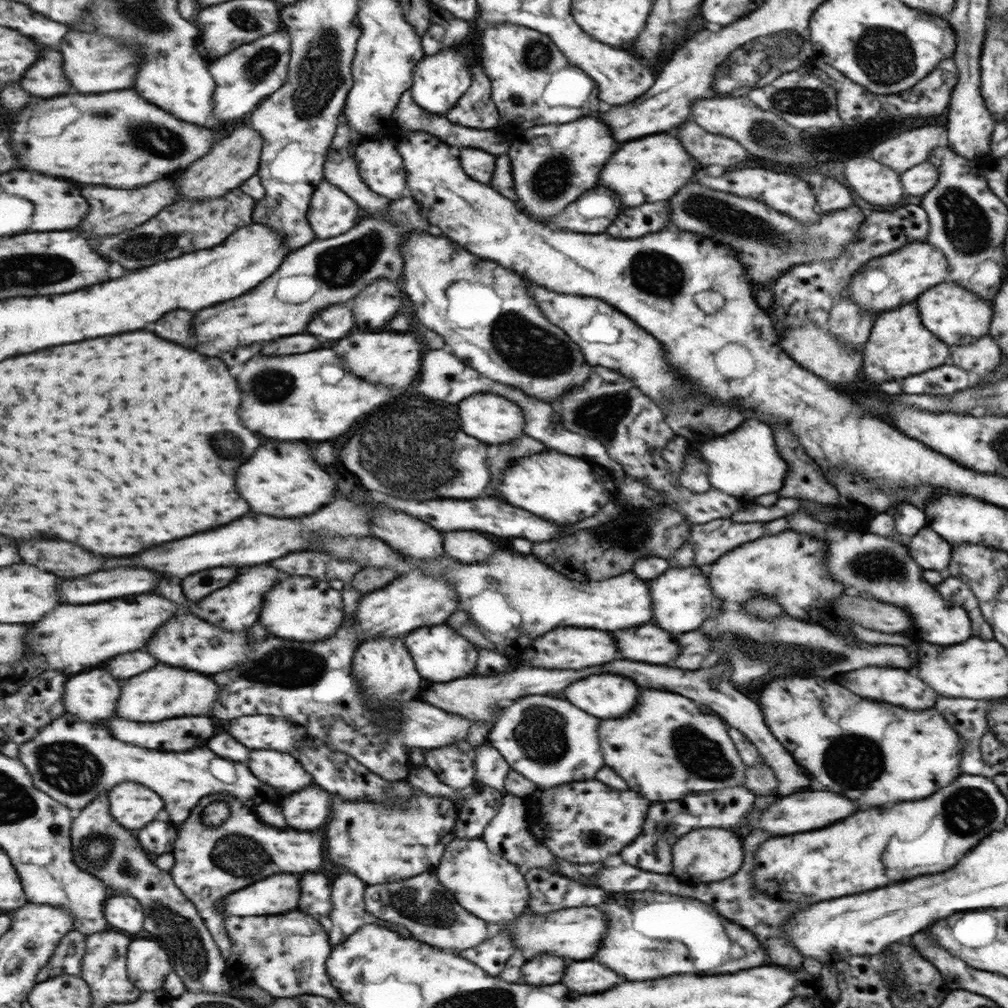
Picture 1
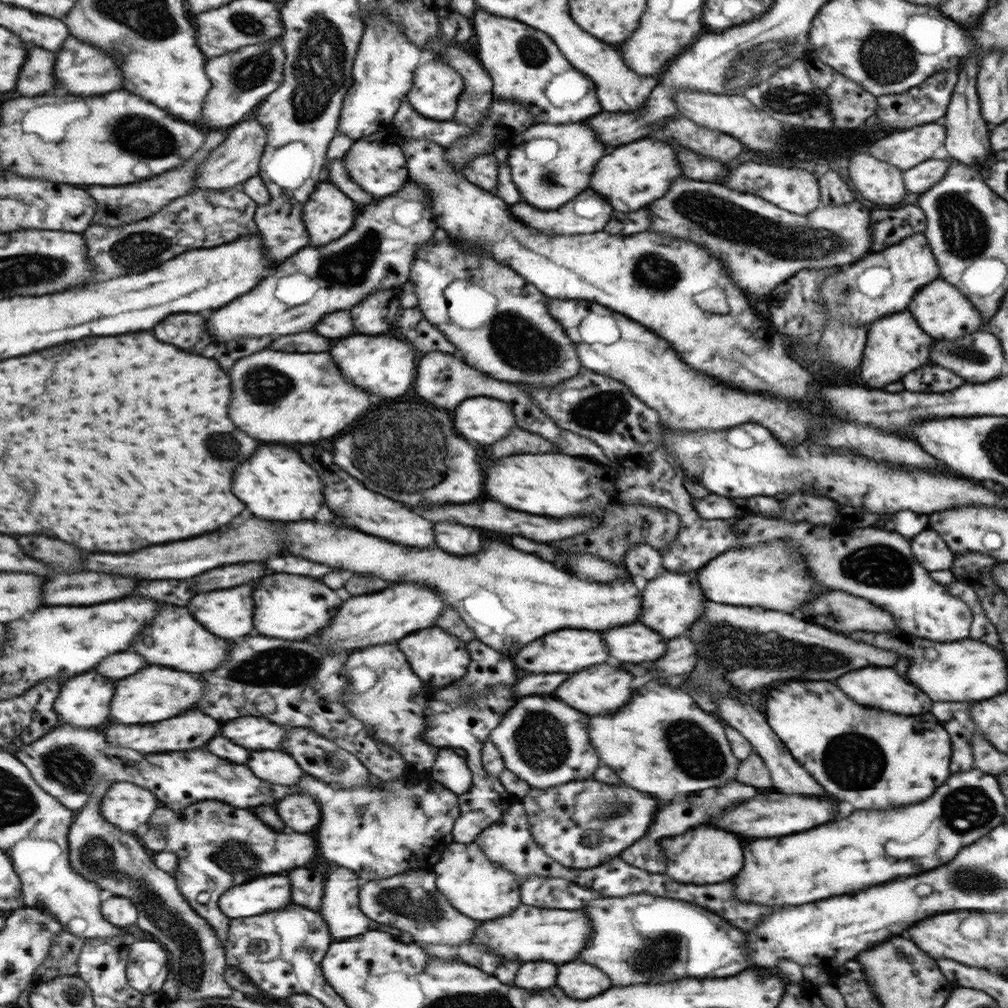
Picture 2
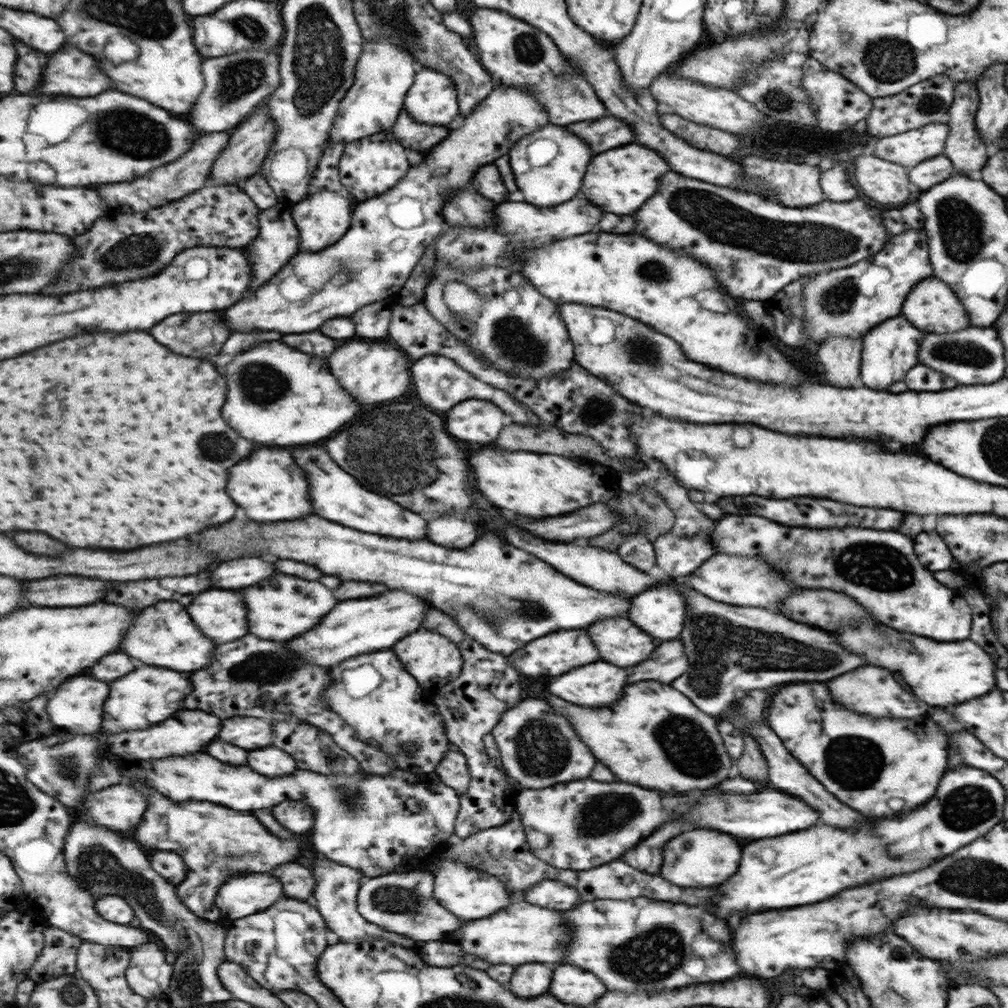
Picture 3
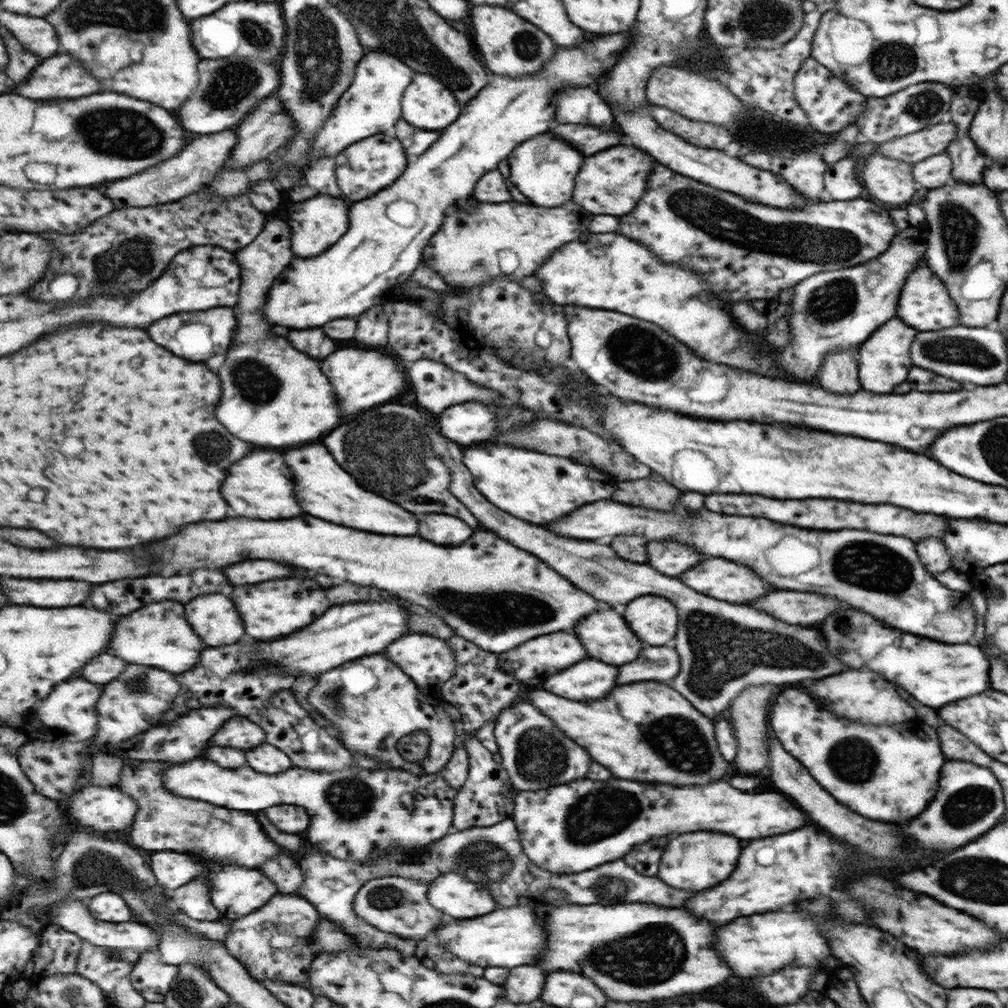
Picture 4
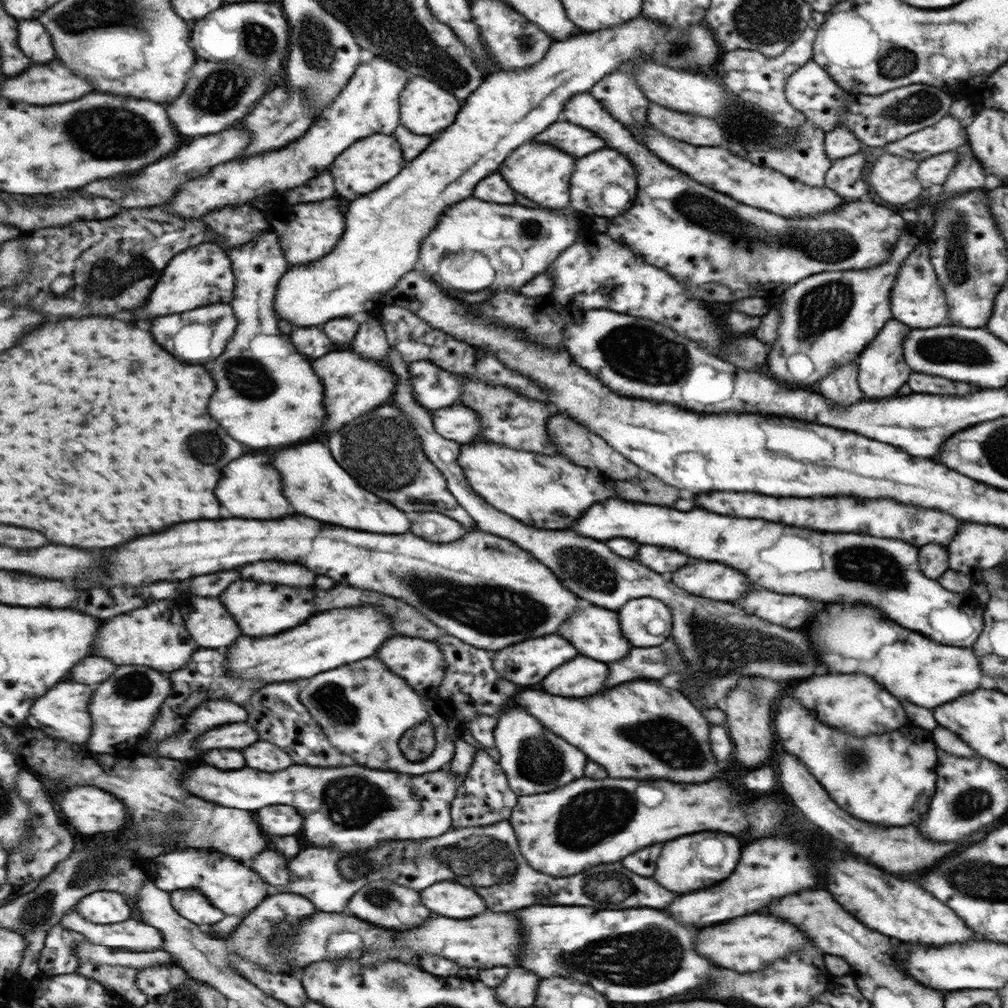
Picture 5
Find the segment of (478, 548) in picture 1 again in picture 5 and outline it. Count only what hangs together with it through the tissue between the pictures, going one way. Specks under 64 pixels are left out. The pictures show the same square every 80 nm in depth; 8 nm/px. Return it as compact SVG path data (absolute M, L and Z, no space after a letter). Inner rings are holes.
M409 512L411 518L411 532L423 536L425 540L435 542L455 542L467 534L467 528L439 512Z

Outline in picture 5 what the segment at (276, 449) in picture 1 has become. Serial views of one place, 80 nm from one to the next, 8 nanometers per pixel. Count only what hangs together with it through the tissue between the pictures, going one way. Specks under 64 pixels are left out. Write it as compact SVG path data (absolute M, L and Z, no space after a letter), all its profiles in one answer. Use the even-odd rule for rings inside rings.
M265 454L241 456L235 464L227 466L227 476L219 484L219 500L235 518L253 518L253 520L271 520L295 514L289 500L283 496L283 482L279 472L273 468L271 458Z

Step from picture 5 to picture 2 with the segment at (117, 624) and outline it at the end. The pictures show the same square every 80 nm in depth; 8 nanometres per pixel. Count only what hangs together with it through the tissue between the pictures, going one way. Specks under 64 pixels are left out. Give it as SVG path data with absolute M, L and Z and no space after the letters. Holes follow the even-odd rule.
M161 604L157 620L153 620L153 624L149 624L145 632L139 634L133 650L145 656L151 664L179 668L183 672L207 672L219 668L227 660L229 642L223 642L221 638L205 630L187 608L179 608L175 604Z

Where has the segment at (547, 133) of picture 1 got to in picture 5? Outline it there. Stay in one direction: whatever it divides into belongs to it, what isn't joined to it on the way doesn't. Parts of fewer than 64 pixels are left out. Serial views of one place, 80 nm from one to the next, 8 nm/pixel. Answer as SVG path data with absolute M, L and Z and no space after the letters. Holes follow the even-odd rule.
M523 144L507 164L503 164L501 174L521 196L529 198L540 207L547 209L561 209L569 205L570 193L567 194L567 188L570 188L569 176L573 172L573 158L543 144Z

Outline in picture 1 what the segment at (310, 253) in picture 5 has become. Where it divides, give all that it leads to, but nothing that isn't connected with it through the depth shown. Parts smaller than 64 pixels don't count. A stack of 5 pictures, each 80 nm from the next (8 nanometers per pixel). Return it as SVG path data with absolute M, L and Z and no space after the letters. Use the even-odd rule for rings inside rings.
M324 179L314 192L309 219L317 239L324 242L349 232L363 215L362 208L354 198Z

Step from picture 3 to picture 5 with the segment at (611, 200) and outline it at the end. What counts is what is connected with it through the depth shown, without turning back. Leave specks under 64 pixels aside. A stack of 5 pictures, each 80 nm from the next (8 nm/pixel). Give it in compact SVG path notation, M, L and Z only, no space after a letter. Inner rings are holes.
M603 150L603 152L591 152L591 156L583 156L579 158L579 164L575 164L575 180L570 181L570 202L569 205L573 208L583 220L591 216L603 216L614 217L625 212L631 204L635 196L635 190L637 190L637 182L635 182L635 170L633 166L629 164L629 160L621 154L617 154L615 150ZM609 184L617 184L621 186L623 194L621 194L621 200L623 204L619 204L617 200L617 208L605 206L601 202L601 192L603 188L607 188Z

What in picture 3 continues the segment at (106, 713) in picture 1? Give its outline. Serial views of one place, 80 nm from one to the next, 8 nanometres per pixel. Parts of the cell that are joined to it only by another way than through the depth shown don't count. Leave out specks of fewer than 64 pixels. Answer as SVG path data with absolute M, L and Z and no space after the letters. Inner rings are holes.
M77 676L67 680L67 684L61 684L57 692L49 699L46 711L55 728L65 732L69 730L72 734L95 734L103 724L103 704L109 698L109 684L95 680L91 676Z

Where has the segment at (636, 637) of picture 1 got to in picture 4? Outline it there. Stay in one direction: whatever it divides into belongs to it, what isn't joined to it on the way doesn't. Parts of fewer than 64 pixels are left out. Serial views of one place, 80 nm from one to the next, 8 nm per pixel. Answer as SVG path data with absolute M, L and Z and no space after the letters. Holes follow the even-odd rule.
M605 610L579 620L573 634L583 640L589 658L621 666L631 662L643 648L643 644L625 626L627 624L619 614Z

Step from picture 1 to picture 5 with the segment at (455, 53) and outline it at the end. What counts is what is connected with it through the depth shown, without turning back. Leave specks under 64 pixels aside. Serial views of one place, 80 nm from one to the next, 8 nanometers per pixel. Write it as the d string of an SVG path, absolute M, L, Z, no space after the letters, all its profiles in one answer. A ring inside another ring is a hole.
M427 77L410 79L402 92L402 124L417 134L439 134L449 128L459 110L459 99Z

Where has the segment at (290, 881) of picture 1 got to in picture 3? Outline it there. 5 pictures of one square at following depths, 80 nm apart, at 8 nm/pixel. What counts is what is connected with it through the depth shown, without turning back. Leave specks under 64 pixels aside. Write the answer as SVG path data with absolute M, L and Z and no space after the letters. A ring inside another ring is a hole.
M239 874L239 876L233 876L231 880L227 880L227 884L223 884L223 892L219 892L219 900L216 900L216 905L219 906L223 916L230 922L255 914L255 912L261 912L261 910L267 910L269 906L273 906L279 898L283 898L285 892L283 892L283 884L269 876L269 874Z

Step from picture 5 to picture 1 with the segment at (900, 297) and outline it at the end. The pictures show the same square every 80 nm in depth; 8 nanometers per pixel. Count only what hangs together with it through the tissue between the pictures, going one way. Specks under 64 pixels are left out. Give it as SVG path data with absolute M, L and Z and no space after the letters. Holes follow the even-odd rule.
M947 280L945 284L939 284L939 288L931 288L931 292L923 292L923 296L917 296L917 298L913 303L918 307L922 324L933 336L937 336L949 346L973 343L974 340L982 338L989 332L993 305L991 301L984 300L975 292L971 294L970 289Z

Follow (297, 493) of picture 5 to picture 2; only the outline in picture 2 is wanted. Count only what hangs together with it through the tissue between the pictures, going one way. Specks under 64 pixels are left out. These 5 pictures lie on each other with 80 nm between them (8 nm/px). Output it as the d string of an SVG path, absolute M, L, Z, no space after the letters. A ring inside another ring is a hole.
M301 446L299 454L303 456L303 460L307 460L307 464L311 464L323 476L323 480L327 484L327 488L325 488L325 504L335 514L341 514L341 516L349 518L353 522L353 526L357 526L359 530L365 530L367 534L383 536L387 540L395 540L395 542L405 546L427 548L427 546L435 544L433 522L429 522L423 516L411 512L401 502L395 502L395 500L391 500L387 496L381 496L381 494L375 494L375 492L367 490L357 478L349 476L345 470L341 470L335 464L333 454L327 448L321 448L321 446Z

